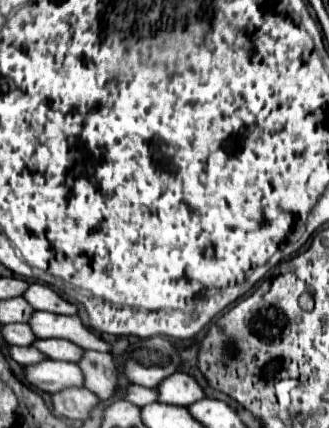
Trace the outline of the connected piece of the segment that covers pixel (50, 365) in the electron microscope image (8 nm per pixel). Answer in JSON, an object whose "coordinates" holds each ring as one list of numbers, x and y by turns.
{"coordinates":[[44,359,42,363,24,367,24,377,30,385,44,393,56,393,66,387,82,385,82,371,76,367,76,363,56,359]]}

